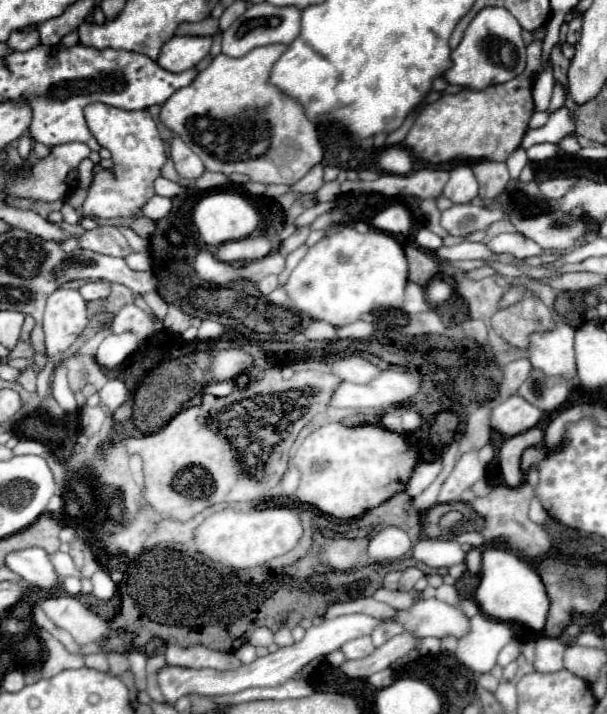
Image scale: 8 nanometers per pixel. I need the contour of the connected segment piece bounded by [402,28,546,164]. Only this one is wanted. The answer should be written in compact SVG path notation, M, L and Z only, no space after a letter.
M538 28L532 32L532 42L528 44L528 62L526 62L526 70L516 76L514 80L506 82L506 84L492 84L484 90L464 90L458 94L446 94L440 100L426 104L418 116L414 126L410 128L410 132L406 134L406 138L402 140L402 146L412 150L412 156L418 162L424 164L446 164L452 160L496 160L502 162L506 160L522 142L522 136L528 128L528 120L534 112L534 102L532 102L532 76L538 72L540 68L540 50L542 50L542 40L546 36L544 28Z

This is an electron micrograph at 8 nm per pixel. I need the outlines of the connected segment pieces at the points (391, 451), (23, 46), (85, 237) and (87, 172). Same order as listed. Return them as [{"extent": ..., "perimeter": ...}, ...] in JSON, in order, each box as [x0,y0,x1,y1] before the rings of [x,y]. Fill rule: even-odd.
[{"extent":[294,422,418,518],"perimeter":[[[330,422],[314,430],[296,450],[294,466],[300,470],[302,480],[296,490],[296,502],[298,504],[310,504],[322,510],[324,514],[336,516],[336,518],[358,518],[366,510],[372,510],[392,496],[406,490],[406,484],[418,464],[418,452],[408,440],[388,428],[382,428],[378,424],[360,424],[360,426],[344,426],[342,422]]]},{"extent":[6,30,40,52],"perimeter":[[[18,30],[18,32],[12,32],[6,44],[8,44],[8,48],[10,48],[12,52],[30,50],[30,48],[34,48],[34,46],[40,44],[40,40],[38,40],[38,30]]]},{"extent":[78,224,130,258],"perimeter":[[[102,224],[96,230],[84,232],[78,238],[78,244],[80,244],[80,248],[86,248],[86,250],[92,250],[98,254],[108,254],[108,256],[124,258],[130,252],[126,238],[118,232],[116,226],[110,226],[110,224]]]},{"extent":[78,158,94,190],"perimeter":[[[90,158],[82,160],[80,166],[78,166],[78,174],[80,174],[80,188],[86,190],[92,182],[92,170],[94,170],[94,162]]]}]

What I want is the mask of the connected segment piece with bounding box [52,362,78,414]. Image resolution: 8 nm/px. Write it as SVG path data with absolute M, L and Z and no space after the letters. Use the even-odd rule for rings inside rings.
M60 364L54 366L56 368L56 378L54 378L54 400L60 404L60 408L66 412L66 414L74 414L78 410L78 404L76 404L76 398L74 398L74 392L70 390L68 386L68 380L66 380L66 368Z

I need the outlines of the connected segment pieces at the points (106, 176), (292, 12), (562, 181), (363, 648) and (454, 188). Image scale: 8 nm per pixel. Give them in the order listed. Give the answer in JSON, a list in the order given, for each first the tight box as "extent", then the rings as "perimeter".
[{"extent":[82,102,168,220],"perimeter":[[[100,102],[88,104],[84,108],[84,116],[98,144],[112,152],[114,166],[110,170],[100,170],[94,176],[82,210],[100,220],[110,220],[118,216],[138,216],[144,204],[154,196],[154,180],[162,176],[162,166],[168,160],[154,118],[146,110],[128,112]]]},{"extent":[222,2,300,58],"perimeter":[[[268,2],[252,4],[248,10],[228,28],[222,32],[222,54],[240,58],[248,54],[256,46],[268,46],[268,44],[290,44],[300,34],[300,10],[294,6],[276,8]]]},{"extent":[540,178,572,200],"perimeter":[[[554,178],[554,180],[546,180],[546,182],[540,182],[540,192],[550,198],[550,200],[558,200],[560,196],[564,196],[568,192],[568,188],[572,186],[572,178]]]},{"extent":[340,636,374,660],"perimeter":[[[360,636],[360,638],[354,638],[354,640],[346,642],[340,650],[344,652],[346,658],[358,660],[358,658],[364,658],[364,656],[372,654],[374,652],[374,644],[372,644],[370,636]]]},{"extent":[442,164,478,204],"perimeter":[[[462,164],[450,172],[450,180],[444,186],[442,192],[446,198],[450,198],[454,204],[466,204],[472,202],[478,196],[478,182],[472,174],[472,168],[468,164]]]}]

